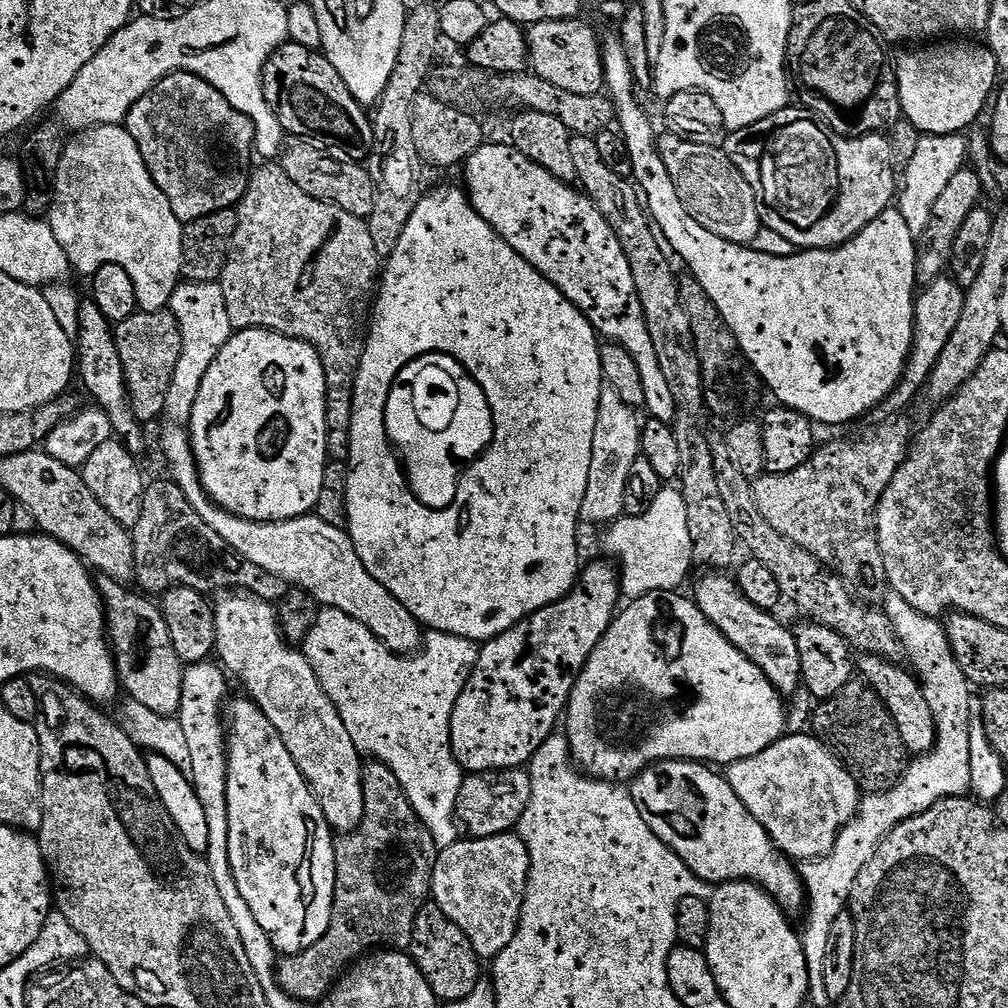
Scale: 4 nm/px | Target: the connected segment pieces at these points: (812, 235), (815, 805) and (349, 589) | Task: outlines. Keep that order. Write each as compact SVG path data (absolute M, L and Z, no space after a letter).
M873 134L870 136L846 136L842 142L836 144L836 157L840 163L840 194L836 198L836 204L828 212L828 220L824 224L816 224L812 232L792 232L792 228L780 228L776 234L781 241L792 243L796 250L811 250L813 248L841 248L846 242L850 242L874 218L878 218L890 207L898 196L898 172L894 167L892 158L892 141L887 135Z
M785 734L762 754L727 765L726 778L742 798L742 806L762 822L772 843L796 862L815 862L828 856L840 829L860 811L862 793L832 749L815 735Z
M169 423L168 429L160 436L160 448L168 459L170 479L177 484L186 494L186 502L198 510L198 518L232 547L237 556L246 558L246 562L254 562L254 566L262 566L270 574L278 574L291 587L301 588L311 594L317 605L325 608L337 608L342 614L350 614L362 626L370 630L384 643L391 652L400 656L410 656L421 651L425 633L422 626L362 566L362 558L358 558L358 550L354 550L352 540L348 537L347 531L342 528L330 526L330 522L322 522L315 514L299 516L293 520L282 522L258 522L257 520L243 520L213 504L206 494L206 490L200 481L200 472L196 468L196 459L192 453L192 437L187 427Z

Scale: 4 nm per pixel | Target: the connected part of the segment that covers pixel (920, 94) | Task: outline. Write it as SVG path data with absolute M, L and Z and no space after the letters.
M936 42L931 46L920 46L917 52L908 52L904 57L899 57L896 60L896 77L898 78L898 94L900 95L900 111L903 119L914 122L914 126L921 134L929 136L955 136L963 133L963 128L968 128L980 115L984 112L984 107L989 107L990 101L993 99L994 93L998 88L998 69L996 66L996 59L991 50L988 49L983 43L980 44L940 44L944 42Z

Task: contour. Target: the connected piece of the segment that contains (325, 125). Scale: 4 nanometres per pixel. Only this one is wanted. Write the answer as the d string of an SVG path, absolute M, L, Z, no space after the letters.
M291 42L282 45L264 67L264 93L266 102L270 102L274 114L278 114L278 122L282 122L285 133L289 137L319 138L321 141L343 146L356 158L367 157L368 153L372 151L374 142L372 116L364 113L367 112L365 105L359 104L354 98L354 94L350 94L346 82L342 82L342 74L338 74L338 70L334 70L328 57L320 52L311 52L306 46L298 46Z

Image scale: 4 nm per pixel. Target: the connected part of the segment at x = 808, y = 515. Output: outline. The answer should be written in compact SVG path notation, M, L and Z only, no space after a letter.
M900 414L888 418L885 424L878 425L873 432L857 440L836 440L825 448L824 445L817 447L812 456L802 462L798 470L790 470L790 474L765 474L754 481L754 502L758 502L762 518L766 518L766 522L770 522L778 534L790 538L790 542L817 556L826 567L844 579L853 593L861 597L874 595L886 584L886 566L882 562L880 539L876 533L876 511L882 494L886 494L890 482L894 482L894 474L898 474L912 446L914 427L906 417Z

